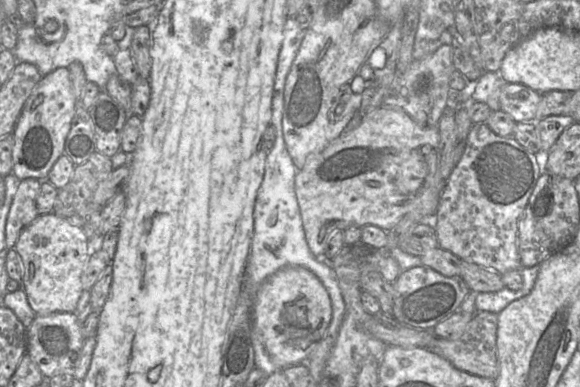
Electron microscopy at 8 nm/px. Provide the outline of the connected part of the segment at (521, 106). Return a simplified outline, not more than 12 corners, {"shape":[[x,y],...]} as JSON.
{"shape":[[522,84],[501,88],[500,108],[535,122],[542,94]]}

